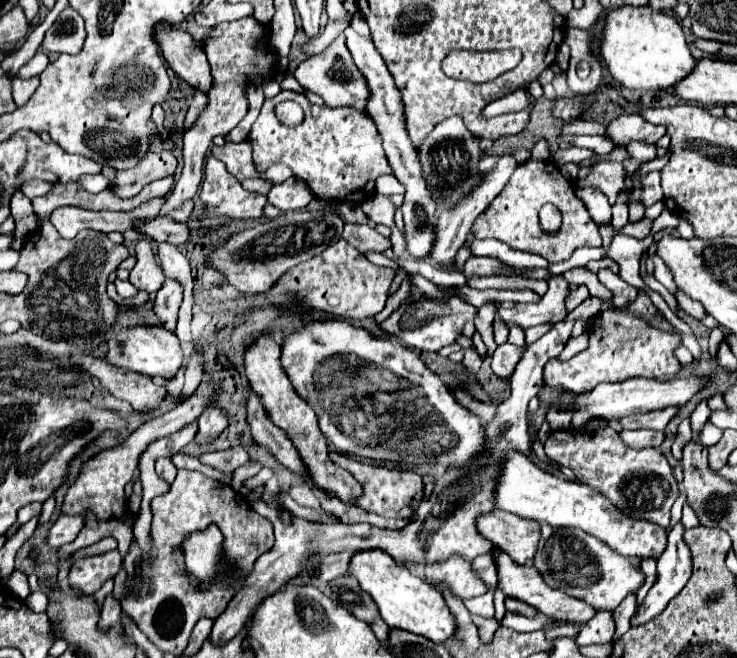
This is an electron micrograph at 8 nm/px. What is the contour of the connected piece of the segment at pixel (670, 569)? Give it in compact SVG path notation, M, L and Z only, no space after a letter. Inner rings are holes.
M675 523L675 527L669 533L669 545L665 553L657 561L657 581L649 589L641 609L637 615L633 615L631 625L643 625L657 617L667 603L681 593L681 589L687 585L693 571L689 545L683 541L683 525Z

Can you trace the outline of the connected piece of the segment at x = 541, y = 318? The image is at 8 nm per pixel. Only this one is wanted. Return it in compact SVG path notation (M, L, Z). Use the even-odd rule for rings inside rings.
M559 275L549 279L549 291L539 303L517 303L509 309L509 319L517 319L517 325L527 329L539 323L557 323L567 317L565 297L569 293L569 283Z

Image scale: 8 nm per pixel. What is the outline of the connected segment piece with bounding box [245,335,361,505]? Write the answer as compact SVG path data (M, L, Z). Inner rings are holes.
M261 335L245 353L245 369L247 369L247 377L251 381L253 391L259 395L265 413L269 415L269 419L285 431L285 435L291 439L293 447L297 449L301 461L307 467L309 479L321 489L325 491L329 497L341 499L347 505L355 505L357 497L361 497L361 485L359 481L345 469L341 469L339 465L335 465L333 461L329 461L329 449L327 449L327 441L317 425L315 419L315 411L311 411L311 407L297 395L297 391L293 389L283 365L281 365L281 347L271 339L271 335Z

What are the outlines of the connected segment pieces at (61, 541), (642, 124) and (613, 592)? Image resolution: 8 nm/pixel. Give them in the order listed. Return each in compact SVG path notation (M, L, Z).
M61 515L61 517L57 519L57 523L51 527L47 541L49 541L51 547L61 547L61 545L65 545L65 543L75 541L75 537L79 535L81 529L83 529L81 517Z
M621 115L609 123L609 137L615 145L629 145L635 139L657 143L665 135L663 125L653 125L645 117L635 115Z
M541 527L541 543L535 555L535 567L549 587L575 595L601 611L613 611L629 593L637 593L645 583L641 569L627 557L609 549L609 545L603 541L597 541L597 537L571 527Z

